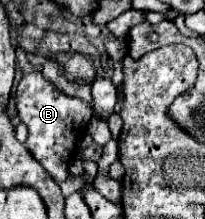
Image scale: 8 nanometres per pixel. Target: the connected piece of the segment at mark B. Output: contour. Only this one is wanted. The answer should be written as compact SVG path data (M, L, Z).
M42 72L26 74L16 88L16 108L20 120L28 126L26 148L46 168L46 172L60 184L70 178L70 162L78 152L78 144L84 138L84 130L92 118L92 108L84 100L58 92L54 84L46 84Z

